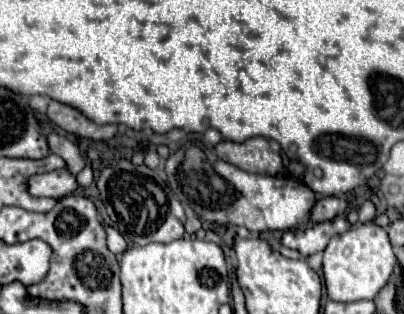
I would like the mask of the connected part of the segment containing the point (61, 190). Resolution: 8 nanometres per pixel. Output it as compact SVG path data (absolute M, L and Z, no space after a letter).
M63 168L27 178L27 192L31 196L49 196L59 200L67 194L77 192L77 184L75 184L75 176Z

